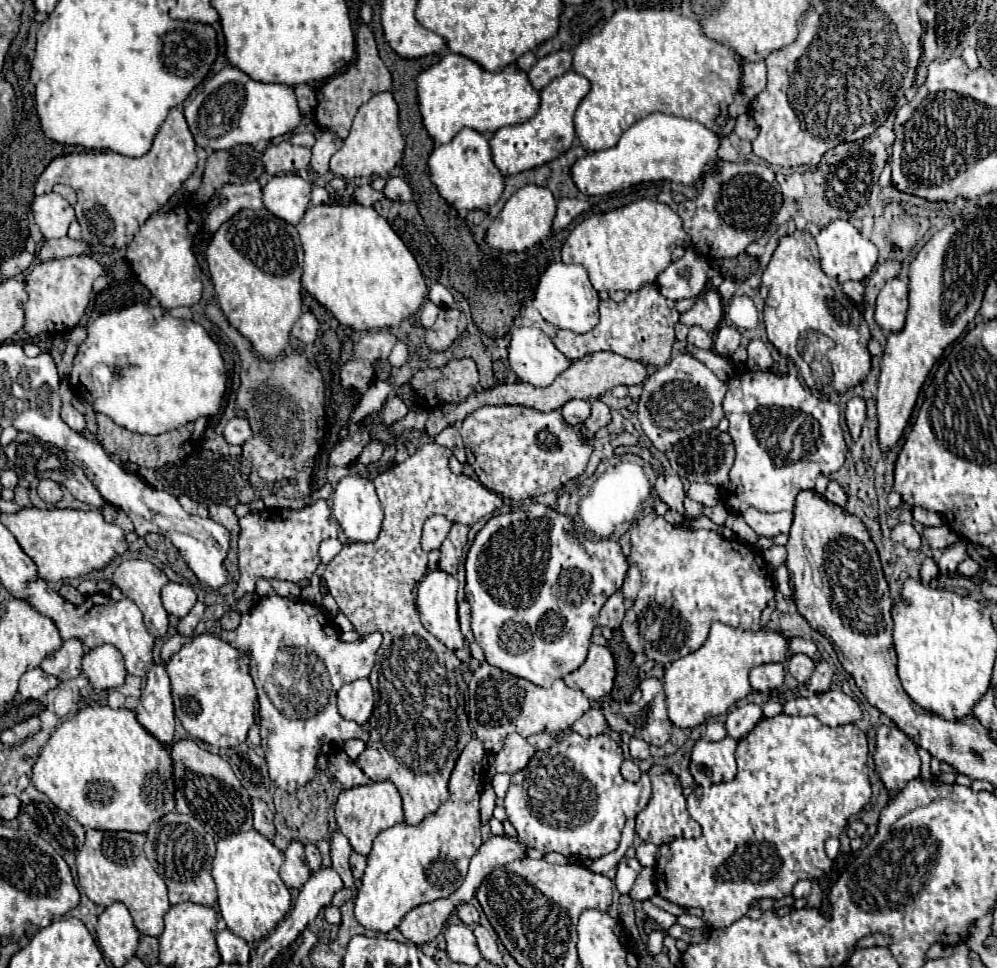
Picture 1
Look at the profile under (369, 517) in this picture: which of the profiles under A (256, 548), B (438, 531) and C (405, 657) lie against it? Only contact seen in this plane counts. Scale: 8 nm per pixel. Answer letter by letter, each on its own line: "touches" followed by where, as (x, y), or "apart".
A: touches (333, 514)
B: apart
C: touches (382, 520)

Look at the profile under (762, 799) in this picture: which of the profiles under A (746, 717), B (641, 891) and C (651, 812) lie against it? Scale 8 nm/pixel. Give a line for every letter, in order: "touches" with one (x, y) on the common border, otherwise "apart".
A: touches (751, 729)
B: touches (654, 880)
C: touches (694, 821)

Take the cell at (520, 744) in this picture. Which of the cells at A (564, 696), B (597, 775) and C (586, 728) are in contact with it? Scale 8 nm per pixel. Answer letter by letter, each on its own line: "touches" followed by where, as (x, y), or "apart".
A: touches (507, 735)
B: touches (525, 765)
C: apart

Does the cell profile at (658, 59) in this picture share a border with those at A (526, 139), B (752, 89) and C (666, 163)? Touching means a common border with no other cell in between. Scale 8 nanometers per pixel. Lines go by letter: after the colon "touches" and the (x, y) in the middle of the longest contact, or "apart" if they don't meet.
A: touches (580, 100)
B: touches (740, 75)
C: touches (650, 114)

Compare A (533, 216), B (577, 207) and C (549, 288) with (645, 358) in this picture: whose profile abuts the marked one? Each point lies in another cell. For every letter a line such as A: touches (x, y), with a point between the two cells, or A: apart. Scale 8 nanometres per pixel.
A: apart
B: apart
C: touches (588, 330)

